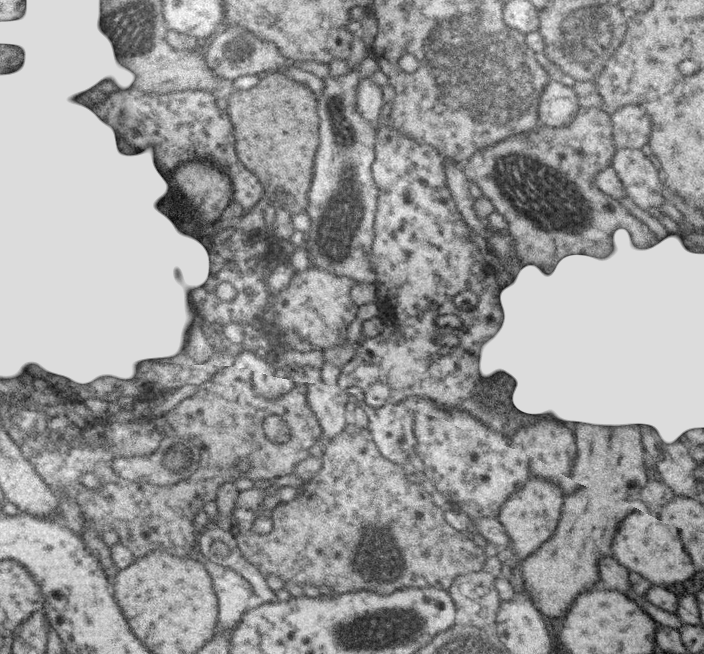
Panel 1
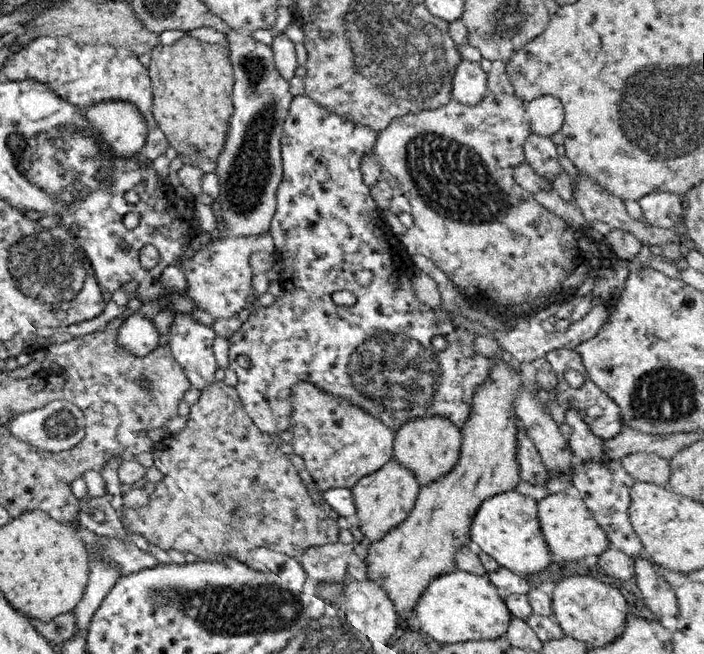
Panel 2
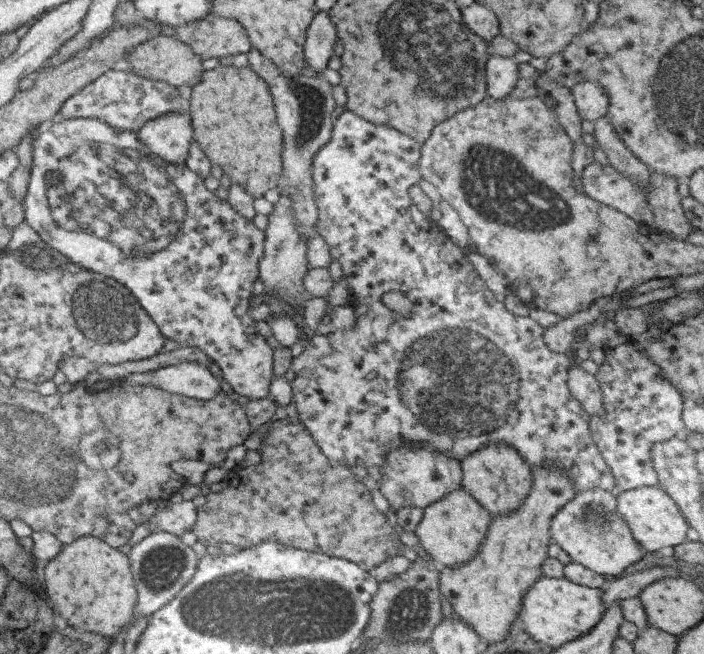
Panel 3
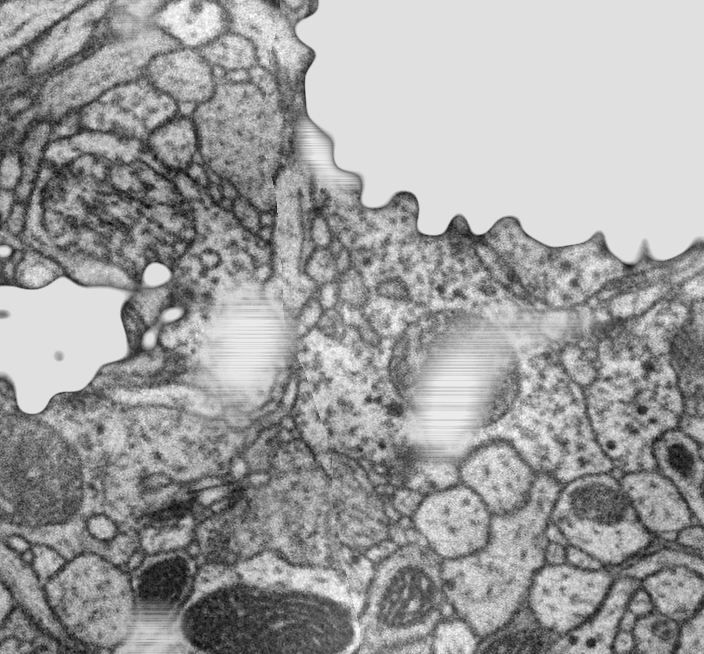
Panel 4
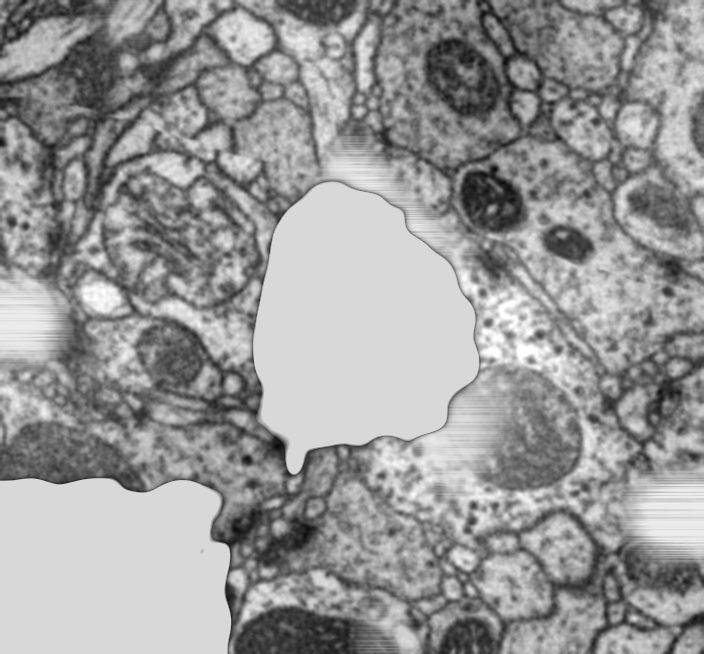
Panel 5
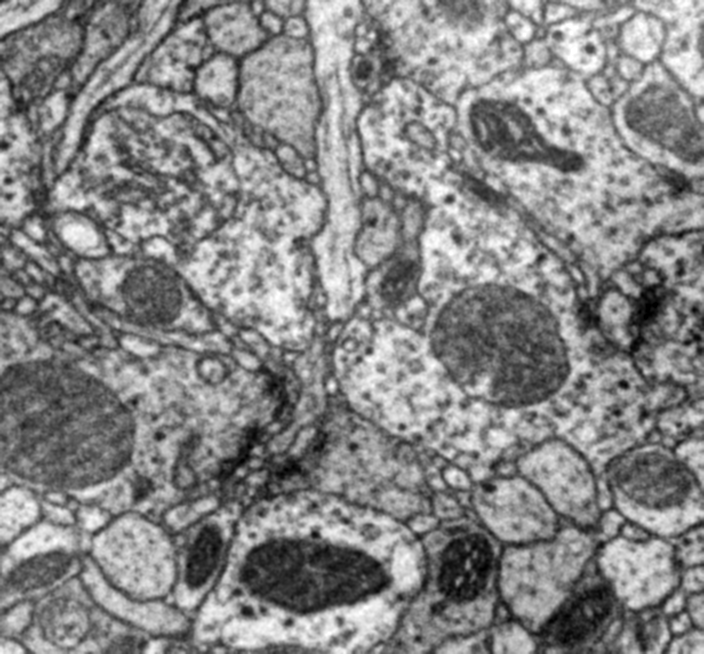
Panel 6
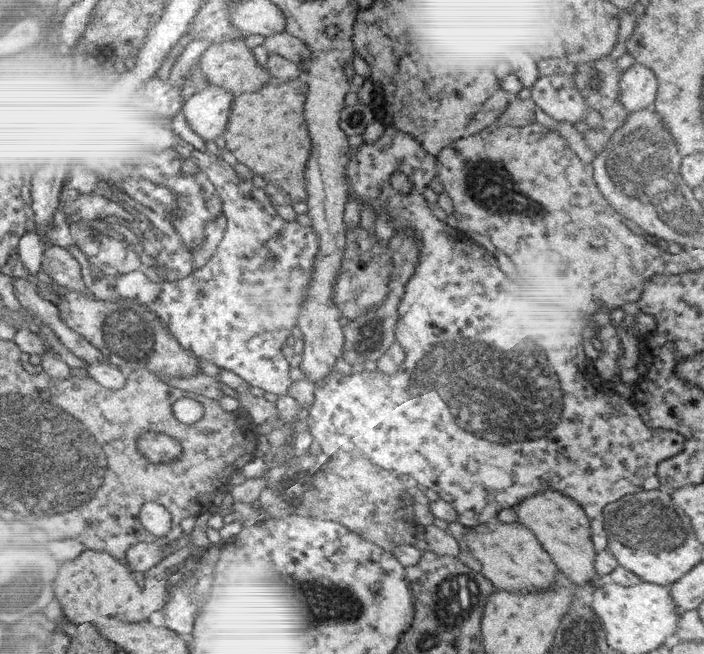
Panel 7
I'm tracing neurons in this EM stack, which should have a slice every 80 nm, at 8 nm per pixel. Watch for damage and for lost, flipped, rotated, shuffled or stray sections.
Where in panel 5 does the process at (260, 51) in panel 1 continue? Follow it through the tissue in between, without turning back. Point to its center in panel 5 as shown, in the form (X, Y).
(279, 68)

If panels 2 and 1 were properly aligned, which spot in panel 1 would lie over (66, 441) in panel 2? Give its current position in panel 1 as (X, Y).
(182, 479)

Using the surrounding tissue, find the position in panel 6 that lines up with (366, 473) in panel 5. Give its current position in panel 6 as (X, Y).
(354, 397)

